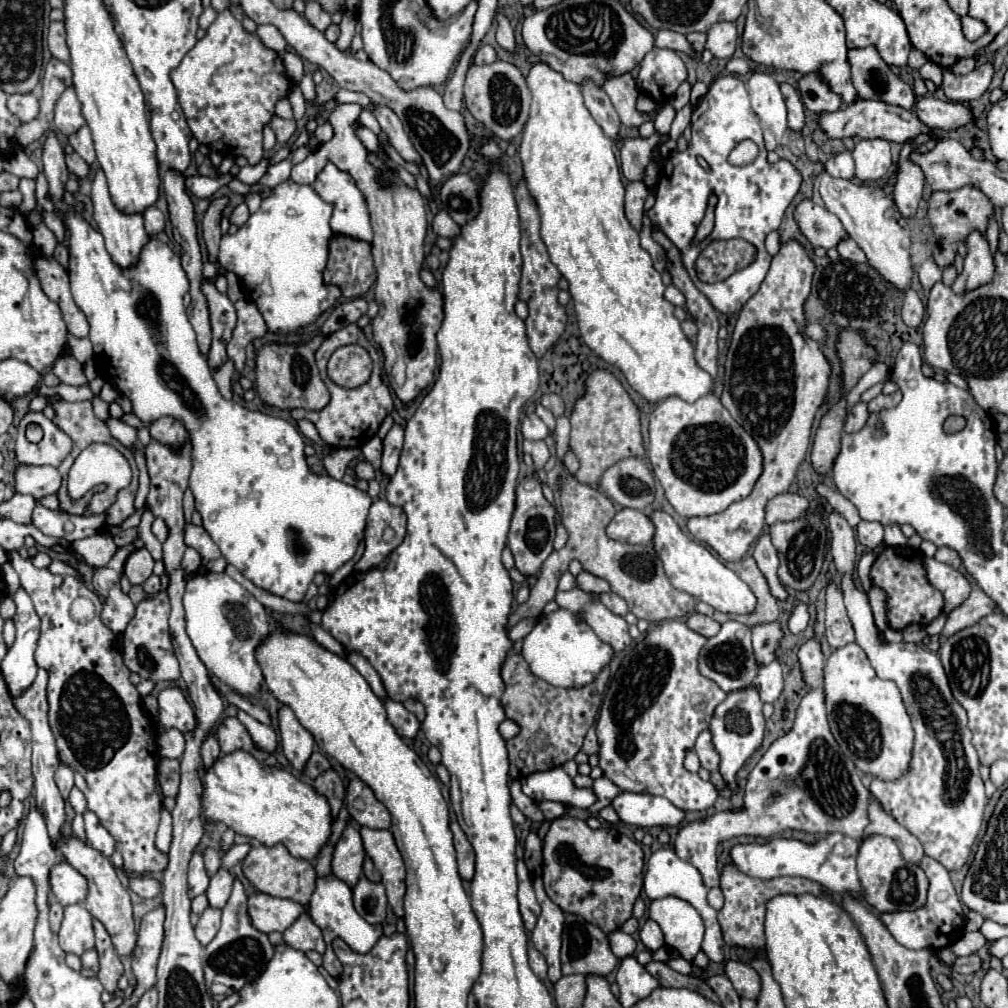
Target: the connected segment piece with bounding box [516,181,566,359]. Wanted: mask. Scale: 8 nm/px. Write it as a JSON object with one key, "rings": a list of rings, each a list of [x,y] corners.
{"rings":[[[520,181],[518,187],[516,187],[516,205],[518,205],[518,213],[520,213],[520,227],[522,227],[522,243],[520,243],[520,247],[522,247],[522,259],[524,259],[518,299],[522,299],[530,309],[530,315],[524,321],[526,323],[526,337],[528,337],[530,349],[540,359],[564,333],[564,329],[566,329],[566,309],[558,303],[560,271],[548,259],[546,245],[544,245],[542,237],[540,237],[538,207],[534,203],[534,197],[526,189],[526,181]]]}

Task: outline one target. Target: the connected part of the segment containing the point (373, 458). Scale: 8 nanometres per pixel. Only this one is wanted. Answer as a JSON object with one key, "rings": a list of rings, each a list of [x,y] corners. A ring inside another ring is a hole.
{"rings":[[[374,435],[364,447],[362,447],[362,455],[364,459],[371,463],[372,466],[378,470],[381,465],[381,455],[382,455],[382,439],[378,435]]]}

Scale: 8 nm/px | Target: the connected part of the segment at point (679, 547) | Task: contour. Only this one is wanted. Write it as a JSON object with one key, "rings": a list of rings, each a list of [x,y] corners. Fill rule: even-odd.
{"rings":[[[654,509],[648,517],[652,525],[656,527],[654,539],[652,539],[656,555],[664,565],[668,581],[678,591],[684,591],[692,595],[694,599],[708,603],[722,613],[750,613],[756,607],[756,597],[750,591],[750,587],[732,569],[728,569],[712,551],[708,551],[704,545],[686,537],[668,513]]]}

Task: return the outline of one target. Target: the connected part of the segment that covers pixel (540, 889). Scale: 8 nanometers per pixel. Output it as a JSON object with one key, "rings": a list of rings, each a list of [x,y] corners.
{"rings":[[[541,876],[534,878],[534,889],[536,889],[538,903],[542,905],[542,913],[538,917],[538,923],[536,923],[534,931],[530,933],[530,939],[532,939],[532,945],[546,957],[546,961],[548,961],[548,977],[554,983],[554,981],[558,981],[562,977],[560,935],[562,935],[564,913],[556,903],[552,903],[548,899]]]}

